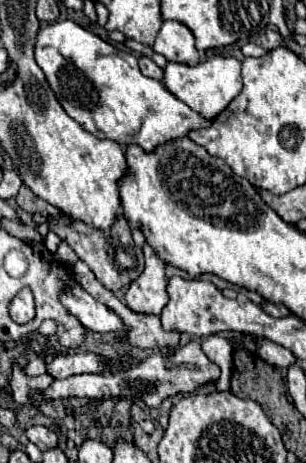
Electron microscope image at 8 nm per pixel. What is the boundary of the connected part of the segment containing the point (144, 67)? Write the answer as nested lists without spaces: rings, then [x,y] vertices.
[[[141,56],[141,58],[139,58],[139,68],[141,68],[141,72],[143,72],[145,76],[155,78],[155,80],[163,80],[163,70],[161,70],[151,58],[147,58],[147,56]]]

